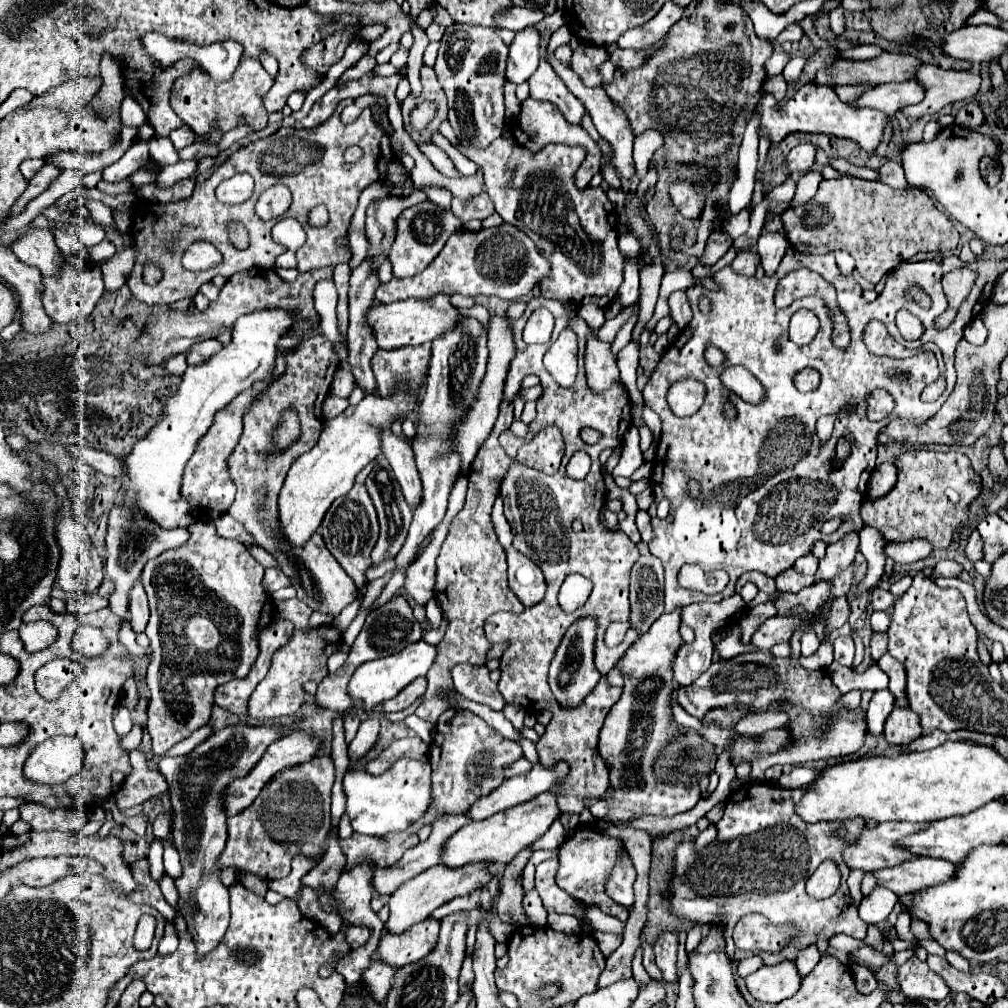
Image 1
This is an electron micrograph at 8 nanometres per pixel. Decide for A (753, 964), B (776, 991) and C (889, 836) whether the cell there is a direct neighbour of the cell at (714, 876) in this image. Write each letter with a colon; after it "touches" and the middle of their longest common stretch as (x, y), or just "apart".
A: touches (760, 957)
B: touches (786, 958)
C: touches (844, 858)

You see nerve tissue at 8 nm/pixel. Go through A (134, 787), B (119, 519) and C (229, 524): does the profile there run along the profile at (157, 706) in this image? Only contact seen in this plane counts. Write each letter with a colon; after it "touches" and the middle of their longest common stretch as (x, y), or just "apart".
A: touches (150, 737)
B: touches (156, 557)
C: touches (228, 537)

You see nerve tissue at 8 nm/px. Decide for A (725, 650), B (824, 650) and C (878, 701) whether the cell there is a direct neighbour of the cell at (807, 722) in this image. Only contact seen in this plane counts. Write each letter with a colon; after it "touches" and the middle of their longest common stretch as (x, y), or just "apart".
A: touches (737, 654)
B: touches (810, 669)
C: touches (865, 723)

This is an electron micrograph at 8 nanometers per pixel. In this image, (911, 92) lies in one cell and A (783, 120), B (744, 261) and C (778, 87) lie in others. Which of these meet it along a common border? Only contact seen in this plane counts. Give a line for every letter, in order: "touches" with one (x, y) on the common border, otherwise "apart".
A: touches (871, 108)
B: apart
C: apart

